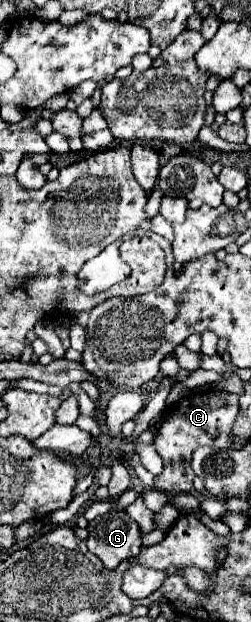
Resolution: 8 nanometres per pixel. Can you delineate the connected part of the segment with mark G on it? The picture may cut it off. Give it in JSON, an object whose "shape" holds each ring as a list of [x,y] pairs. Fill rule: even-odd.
{"shape":[[[122,510],[88,522],[86,530],[90,530],[86,538],[88,550],[102,560],[106,570],[114,570],[122,560],[140,554],[140,528]]]}

